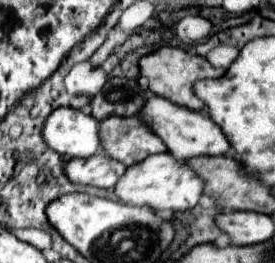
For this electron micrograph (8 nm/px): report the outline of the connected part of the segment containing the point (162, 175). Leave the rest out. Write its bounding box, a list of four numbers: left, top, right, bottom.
[114,152,202,220]

